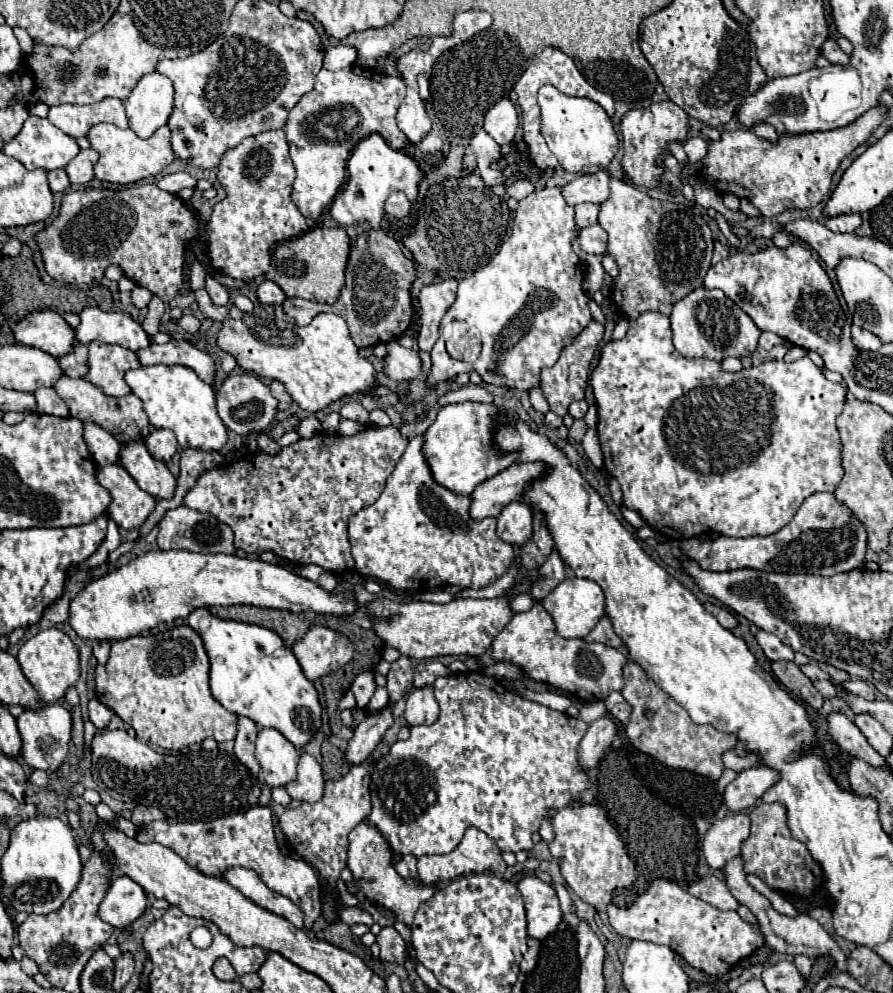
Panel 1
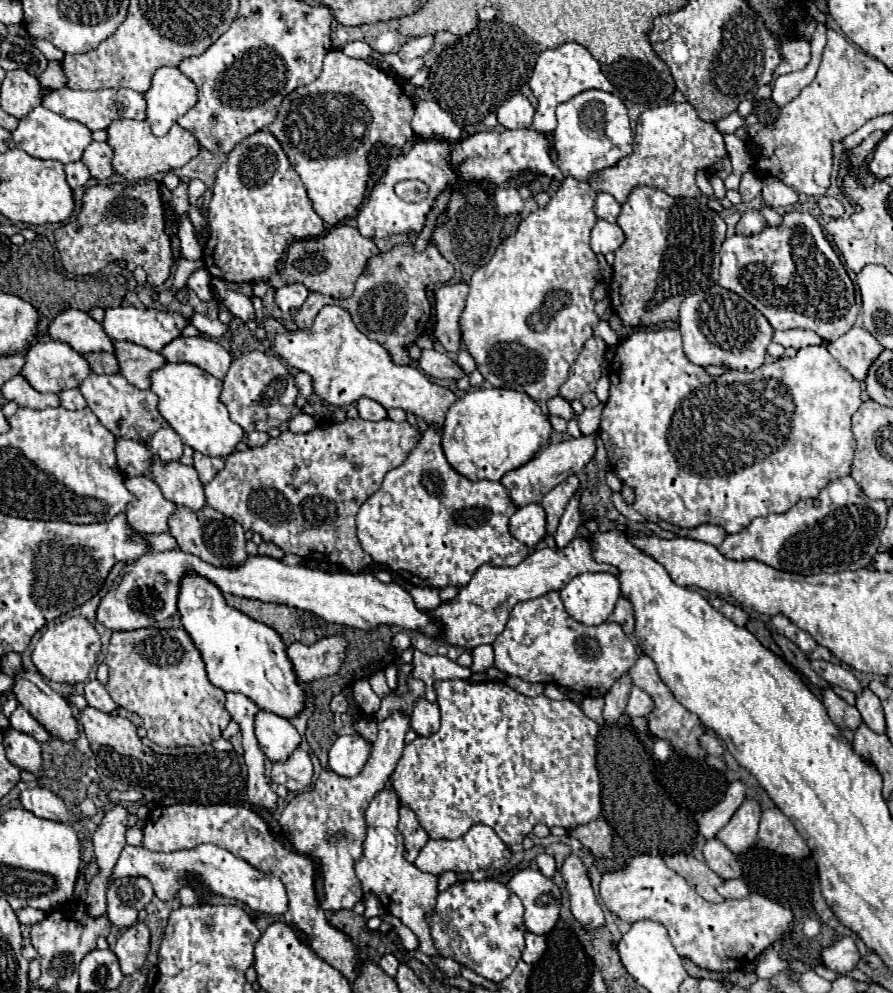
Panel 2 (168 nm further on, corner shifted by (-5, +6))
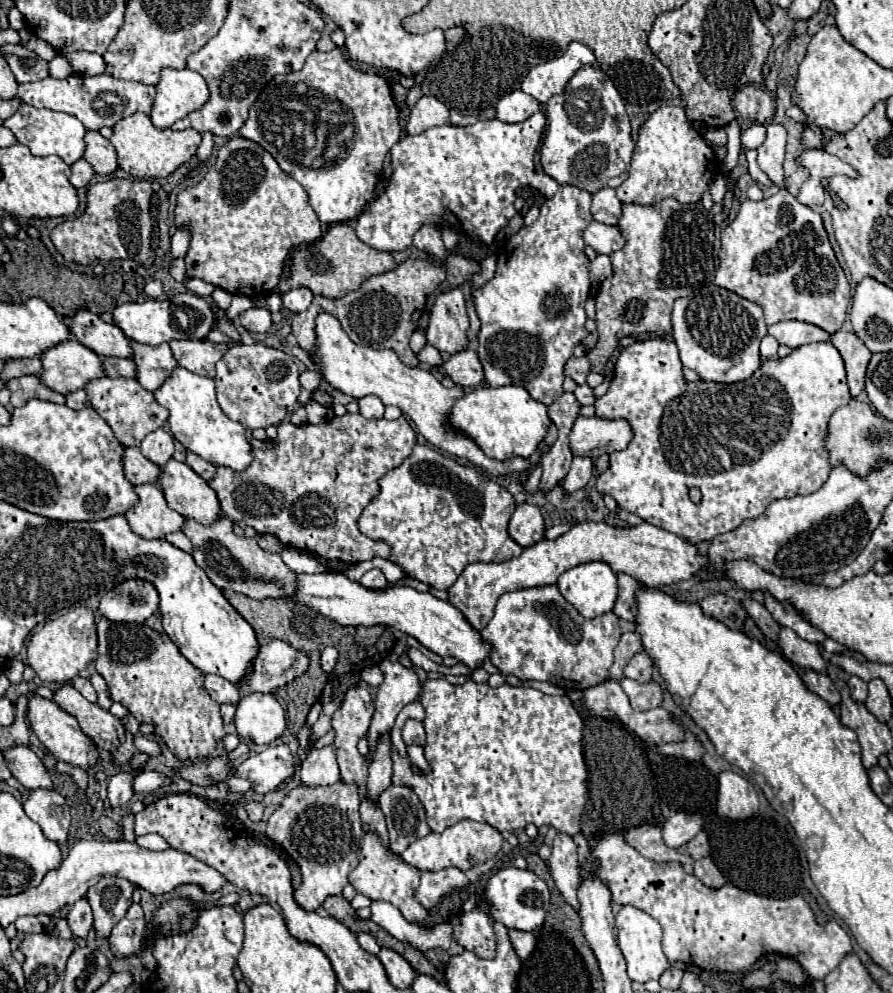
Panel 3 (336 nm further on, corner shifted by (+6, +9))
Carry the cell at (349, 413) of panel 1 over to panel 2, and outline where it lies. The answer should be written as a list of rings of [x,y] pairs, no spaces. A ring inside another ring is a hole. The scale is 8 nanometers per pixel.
[[[360,398],[356,402],[356,408],[358,408],[360,418],[364,418],[364,420],[384,420],[386,418],[386,408],[380,406],[376,400]]]

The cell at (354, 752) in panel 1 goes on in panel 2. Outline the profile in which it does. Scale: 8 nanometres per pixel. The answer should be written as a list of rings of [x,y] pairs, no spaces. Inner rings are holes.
[[[358,734],[340,736],[332,744],[332,750],[328,754],[328,766],[340,776],[356,776],[364,768],[370,750],[372,744]]]

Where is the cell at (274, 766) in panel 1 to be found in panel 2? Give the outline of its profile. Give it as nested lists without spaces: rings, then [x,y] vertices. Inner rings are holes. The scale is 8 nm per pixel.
[[[264,710],[256,714],[256,738],[262,752],[272,762],[286,762],[300,746],[300,734],[290,720]]]

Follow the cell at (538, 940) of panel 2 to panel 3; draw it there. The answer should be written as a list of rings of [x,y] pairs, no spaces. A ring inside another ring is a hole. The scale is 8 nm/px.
[[[509,929],[509,939],[511,939],[519,959],[525,961],[535,947],[535,935],[527,933],[527,931],[519,931],[519,929]]]

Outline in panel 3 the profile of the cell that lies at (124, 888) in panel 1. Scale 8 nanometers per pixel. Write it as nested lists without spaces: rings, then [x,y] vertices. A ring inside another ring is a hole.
[[[101,877],[87,891],[87,901],[93,909],[93,929],[97,937],[109,937],[111,929],[121,921],[131,905],[133,885],[119,877]]]

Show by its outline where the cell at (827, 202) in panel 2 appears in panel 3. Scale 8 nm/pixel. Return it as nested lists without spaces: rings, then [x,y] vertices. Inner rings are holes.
[[[809,177],[809,179],[805,181],[805,185],[799,189],[797,199],[799,199],[803,205],[807,205],[807,207],[819,207],[819,205],[823,205],[823,201],[825,201],[825,189],[823,189],[823,185],[821,185],[821,179]]]

